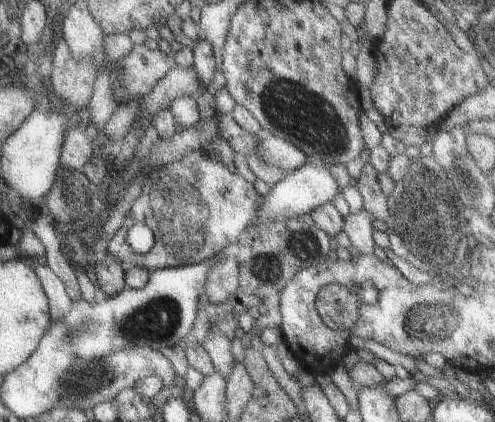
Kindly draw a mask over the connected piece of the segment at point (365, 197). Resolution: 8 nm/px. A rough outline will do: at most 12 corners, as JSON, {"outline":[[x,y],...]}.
{"outline":[[364,163],[355,178],[362,207],[372,218],[388,218],[376,170]]}

